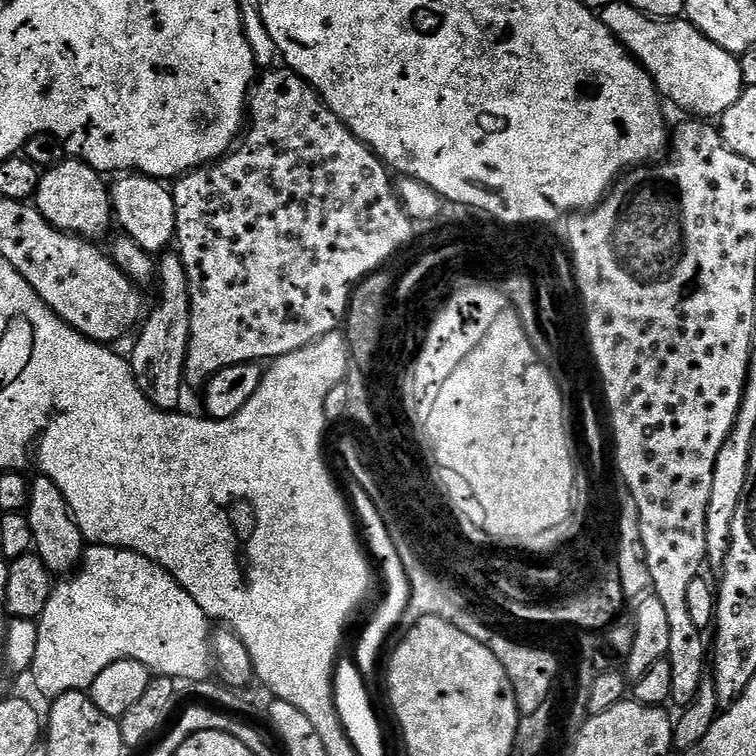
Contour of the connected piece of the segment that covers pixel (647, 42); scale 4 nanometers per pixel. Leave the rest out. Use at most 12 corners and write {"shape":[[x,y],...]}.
{"shape":[[630,2],[604,25],[692,118],[718,118],[745,90],[737,53],[687,18]]}

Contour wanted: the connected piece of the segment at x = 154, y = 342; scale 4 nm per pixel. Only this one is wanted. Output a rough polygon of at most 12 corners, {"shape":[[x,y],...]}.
{"shape":[[159,257],[160,301],[135,333],[142,394],[175,412],[186,389],[190,286],[184,259]]}

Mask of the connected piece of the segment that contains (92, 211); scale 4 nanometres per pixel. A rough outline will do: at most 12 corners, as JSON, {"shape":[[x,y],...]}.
{"shape":[[89,164],[41,175],[34,206],[60,232],[99,241],[112,193]]}

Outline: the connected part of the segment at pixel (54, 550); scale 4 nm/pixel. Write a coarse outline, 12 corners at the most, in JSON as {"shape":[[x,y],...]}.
{"shape":[[43,474],[26,509],[34,552],[64,578],[86,547],[69,497]]}

